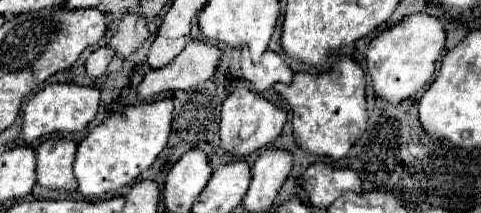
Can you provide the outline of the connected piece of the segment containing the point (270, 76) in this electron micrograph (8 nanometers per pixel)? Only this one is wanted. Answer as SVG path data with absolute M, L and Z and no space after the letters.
M244 49L242 51L242 73L244 73L244 79L248 79L252 89L258 93L268 91L274 83L282 79L292 79L292 71L286 65L286 61L272 51L266 51L262 55L262 61L252 63L250 53Z

